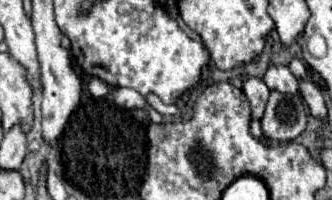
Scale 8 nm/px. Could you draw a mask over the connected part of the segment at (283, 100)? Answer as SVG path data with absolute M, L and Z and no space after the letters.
M271 92L265 114L261 118L263 136L275 142L295 140L307 124L307 112L299 96L289 96L281 92Z

